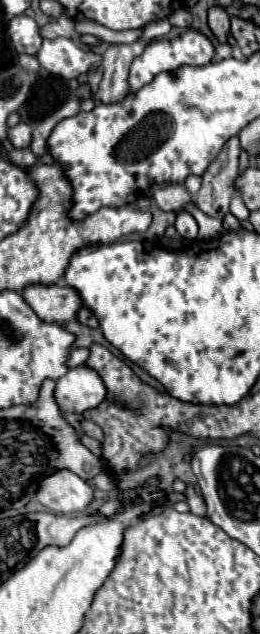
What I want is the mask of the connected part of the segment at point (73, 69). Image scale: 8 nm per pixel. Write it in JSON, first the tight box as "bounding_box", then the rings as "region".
{"bounding_box":[35,39,101,79],"region":[[[45,39],[39,53],[35,55],[39,65],[63,79],[77,79],[81,73],[87,73],[89,67],[99,67],[101,57],[81,49],[73,39]]]}

